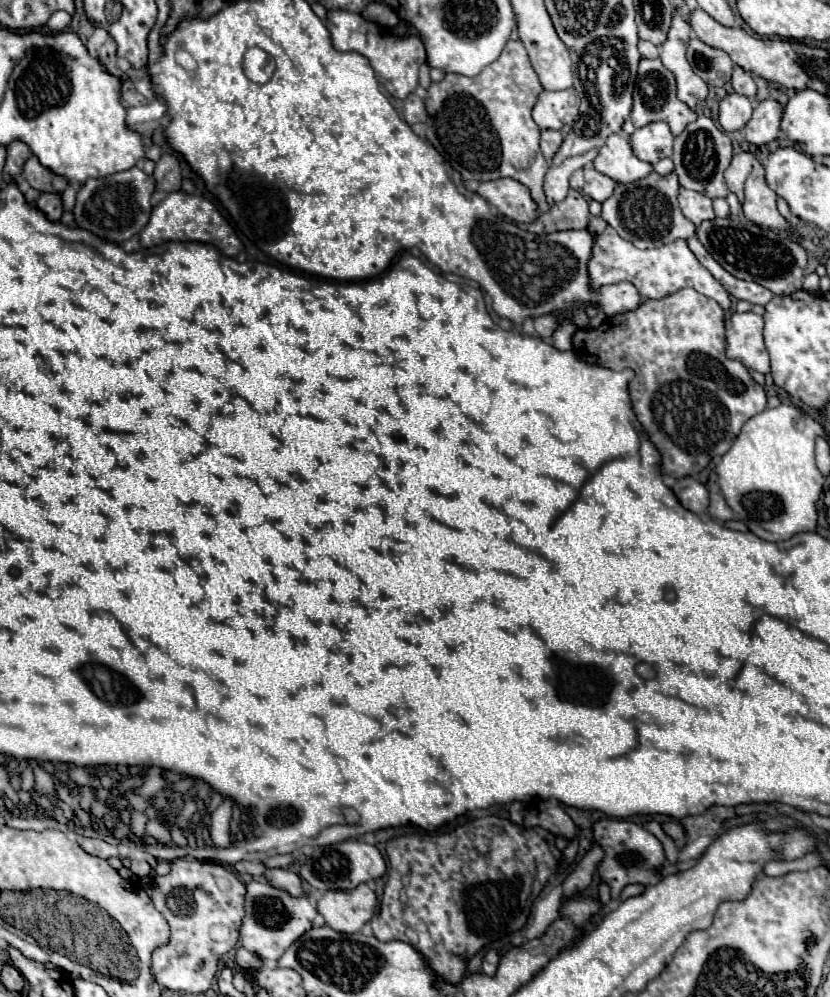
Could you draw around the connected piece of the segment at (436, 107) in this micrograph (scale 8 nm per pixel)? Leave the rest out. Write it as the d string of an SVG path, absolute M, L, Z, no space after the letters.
M509 40L503 54L485 70L473 78L461 74L445 74L441 82L429 86L425 96L425 106L429 120L425 122L427 140L435 146L435 150L461 174L463 180L497 180L497 178L513 178L525 184L531 192L531 198L537 204L539 212L547 212L551 206L543 194L543 176L549 168L547 160L539 148L539 126L531 118L531 110L543 92L543 86L529 62L527 50L519 40Z

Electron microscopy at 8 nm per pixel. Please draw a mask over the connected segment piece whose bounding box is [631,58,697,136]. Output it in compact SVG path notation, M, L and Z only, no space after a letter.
M643 58L639 62L639 80L637 80L637 86L635 86L633 100L635 102L633 102L633 110L631 110L631 122L635 124L635 128L647 126L649 122L663 120L663 122L669 124L673 136L677 136L677 134L681 134L685 130L685 126L689 122L697 120L697 112L677 100L677 96L675 96L675 78L661 64L661 60L647 60L647 58Z

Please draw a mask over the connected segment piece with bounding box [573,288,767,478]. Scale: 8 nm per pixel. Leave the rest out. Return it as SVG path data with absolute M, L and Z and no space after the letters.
M683 288L667 298L645 302L635 312L609 318L597 330L577 330L573 334L575 354L591 356L591 360L605 368L635 370L633 386L629 386L633 410L639 422L643 424L645 432L649 434L651 442L661 452L665 476L683 478L709 466L715 456L725 454L729 450L741 426L755 414L763 412L767 406L763 388L753 382L747 368L739 360L731 360L725 356L723 320L725 312L717 302L705 298L703 294L691 288Z

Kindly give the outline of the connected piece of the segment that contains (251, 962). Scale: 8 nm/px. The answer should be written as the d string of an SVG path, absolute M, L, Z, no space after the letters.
M240 948L235 957L235 966L240 967L240 969L245 969L249 974L254 974L255 971L260 967L261 960L255 960L255 956L245 950Z

